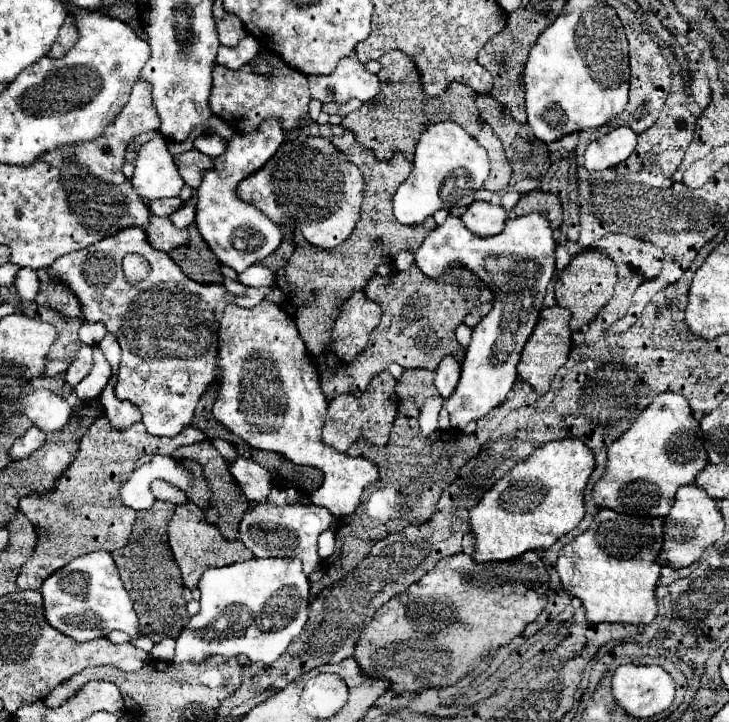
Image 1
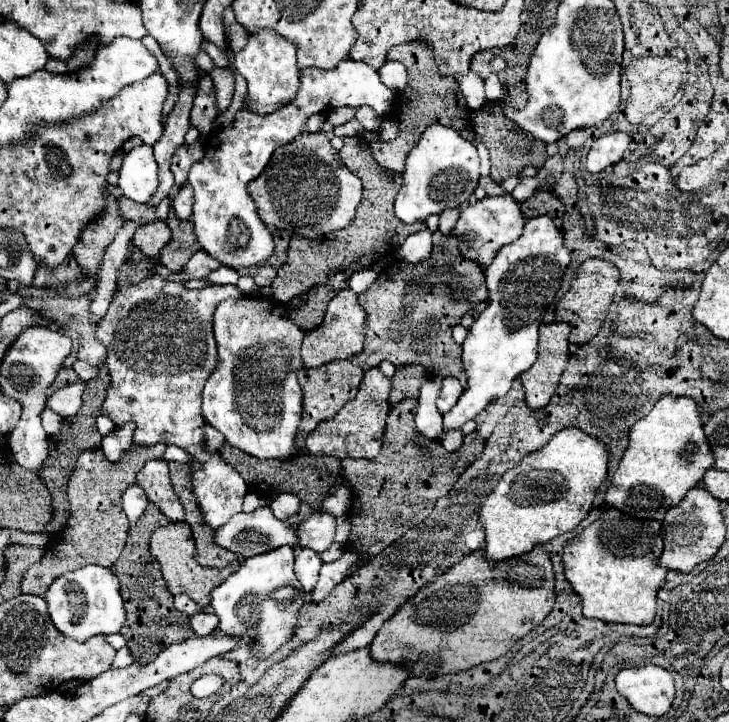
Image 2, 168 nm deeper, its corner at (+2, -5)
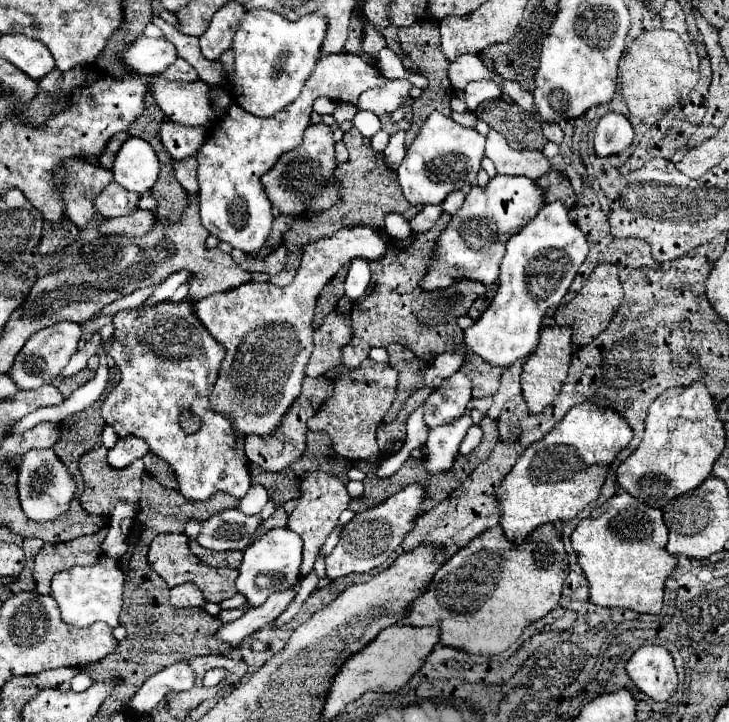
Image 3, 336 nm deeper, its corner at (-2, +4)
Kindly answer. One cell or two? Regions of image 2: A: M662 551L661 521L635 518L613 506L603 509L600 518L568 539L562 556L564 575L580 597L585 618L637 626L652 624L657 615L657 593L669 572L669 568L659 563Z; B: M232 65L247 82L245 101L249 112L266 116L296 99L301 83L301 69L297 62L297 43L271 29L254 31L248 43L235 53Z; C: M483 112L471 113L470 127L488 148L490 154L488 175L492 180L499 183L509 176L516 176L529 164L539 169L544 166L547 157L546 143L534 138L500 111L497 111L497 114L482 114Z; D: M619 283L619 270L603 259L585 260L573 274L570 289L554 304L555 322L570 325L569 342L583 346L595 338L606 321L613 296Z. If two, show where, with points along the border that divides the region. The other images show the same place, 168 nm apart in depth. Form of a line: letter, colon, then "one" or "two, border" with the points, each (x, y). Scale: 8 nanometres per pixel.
A: one
B: one
C: one
D: one

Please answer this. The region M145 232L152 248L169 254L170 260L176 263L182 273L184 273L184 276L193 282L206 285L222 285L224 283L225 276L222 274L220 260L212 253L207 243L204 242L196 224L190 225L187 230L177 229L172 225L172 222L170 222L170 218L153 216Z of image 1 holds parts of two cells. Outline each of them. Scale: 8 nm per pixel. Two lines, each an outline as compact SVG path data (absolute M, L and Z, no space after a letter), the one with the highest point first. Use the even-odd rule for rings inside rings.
M151 217L150 225L145 232L152 248L167 254L182 245L187 245L189 241L189 231L174 227L170 218Z
M196 224L188 227L189 241L169 254L170 260L180 267L184 276L200 284L224 283L220 260L202 239Z

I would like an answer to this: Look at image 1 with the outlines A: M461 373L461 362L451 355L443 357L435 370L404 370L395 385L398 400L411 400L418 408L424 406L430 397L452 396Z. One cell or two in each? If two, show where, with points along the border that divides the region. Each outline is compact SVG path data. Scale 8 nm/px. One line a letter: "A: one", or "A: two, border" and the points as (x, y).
A: two, border (435, 370), (433, 385), (440, 395)

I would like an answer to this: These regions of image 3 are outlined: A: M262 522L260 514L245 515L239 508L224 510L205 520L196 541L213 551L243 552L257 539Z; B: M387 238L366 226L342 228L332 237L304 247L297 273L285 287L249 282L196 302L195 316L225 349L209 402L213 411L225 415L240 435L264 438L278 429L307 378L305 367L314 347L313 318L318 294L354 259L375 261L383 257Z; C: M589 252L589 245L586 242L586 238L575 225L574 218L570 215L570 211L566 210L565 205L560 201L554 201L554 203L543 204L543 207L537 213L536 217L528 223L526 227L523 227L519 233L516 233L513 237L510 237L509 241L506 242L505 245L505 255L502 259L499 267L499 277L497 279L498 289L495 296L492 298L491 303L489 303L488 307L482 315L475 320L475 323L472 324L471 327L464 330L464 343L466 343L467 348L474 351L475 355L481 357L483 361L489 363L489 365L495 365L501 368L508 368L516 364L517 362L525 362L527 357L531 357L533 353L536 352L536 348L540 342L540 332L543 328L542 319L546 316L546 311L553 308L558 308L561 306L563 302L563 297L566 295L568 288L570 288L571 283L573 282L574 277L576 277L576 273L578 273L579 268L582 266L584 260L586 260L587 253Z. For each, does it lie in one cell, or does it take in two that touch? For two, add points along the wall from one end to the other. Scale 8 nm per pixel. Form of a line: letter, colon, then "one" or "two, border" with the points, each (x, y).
A: one
B: one
C: one

